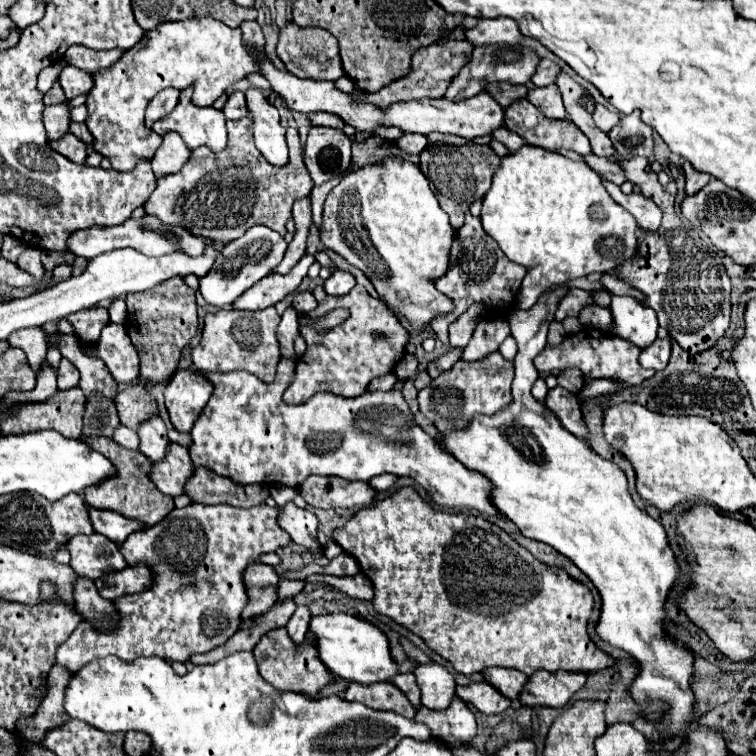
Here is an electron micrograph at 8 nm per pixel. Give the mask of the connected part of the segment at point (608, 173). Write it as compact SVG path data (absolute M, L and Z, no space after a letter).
M584 154L582 158L584 158L584 162L586 162L592 170L596 170L596 172L600 174L600 178L610 180L610 182L614 182L614 184L618 184L618 186L624 182L624 176L620 176L620 168L616 168L616 164L612 164L610 160L598 158L598 156L594 156L594 154Z

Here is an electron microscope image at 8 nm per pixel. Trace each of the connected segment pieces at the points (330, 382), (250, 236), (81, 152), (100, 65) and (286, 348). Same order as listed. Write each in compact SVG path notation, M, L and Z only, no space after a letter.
M316 286L312 294L318 300L318 308L352 308L352 316L326 334L314 332L310 324L300 324L300 332L308 348L296 362L296 372L284 392L284 402L300 404L312 398L316 392L330 392L344 398L360 396L366 392L372 378L386 376L394 370L396 362L404 354L410 334L400 320L388 312L388 306L372 298L362 286L354 286L344 296L328 296L322 286Z
M252 226L240 240L234 240L222 248L222 254L214 260L212 268L204 278L200 278L200 292L212 306L226 306L232 304L238 296L242 296L252 284L256 284L260 278L268 276L268 272L280 264L286 252L286 240L264 226Z
M68 132L68 136L62 136L60 140L52 140L50 146L76 164L84 164L86 156L88 156L88 146L80 138L72 136L70 132Z
M72 46L66 52L68 64L72 64L80 70L86 70L90 74L116 64L116 60L120 56L122 56L122 50L92 50L92 48L84 48L84 46Z
M288 308L282 314L282 322L278 324L278 342L280 342L280 356L288 360L296 360L294 354L294 338L298 336L298 312L294 308Z

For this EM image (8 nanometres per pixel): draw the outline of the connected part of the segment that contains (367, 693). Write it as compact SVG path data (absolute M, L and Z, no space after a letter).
M390 682L380 684L350 684L344 696L348 702L360 702L374 710L390 710L398 712L406 718L414 718L416 708L410 704L410 700Z

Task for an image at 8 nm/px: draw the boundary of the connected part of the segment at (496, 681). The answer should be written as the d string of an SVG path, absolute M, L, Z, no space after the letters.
M488 668L482 674L488 684L498 688L498 692L510 700L518 698L518 694L522 692L522 688L528 680L528 676L524 676L524 672L516 672L516 670L508 670L508 668Z

